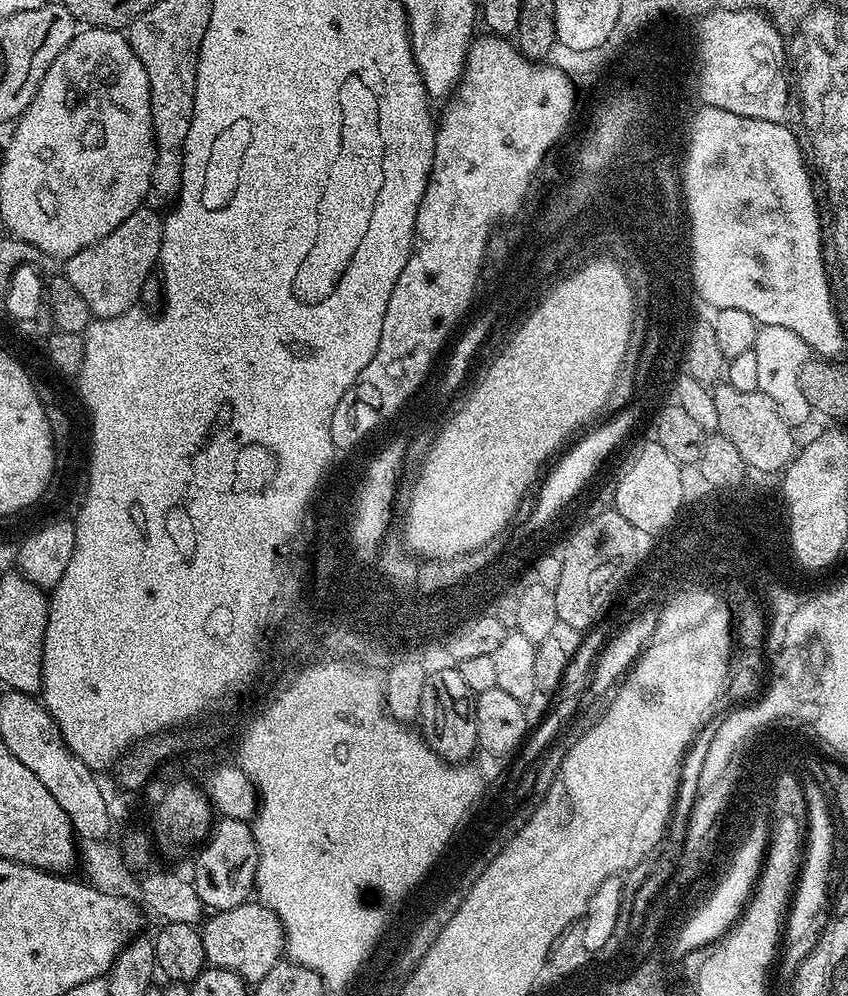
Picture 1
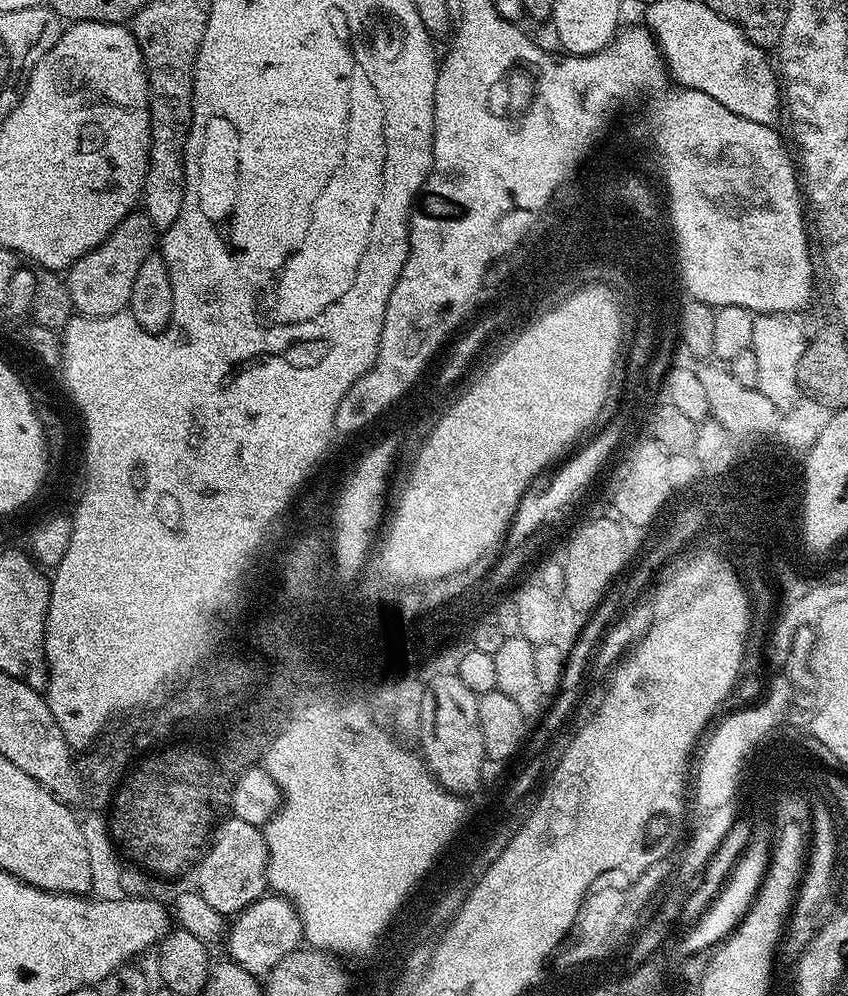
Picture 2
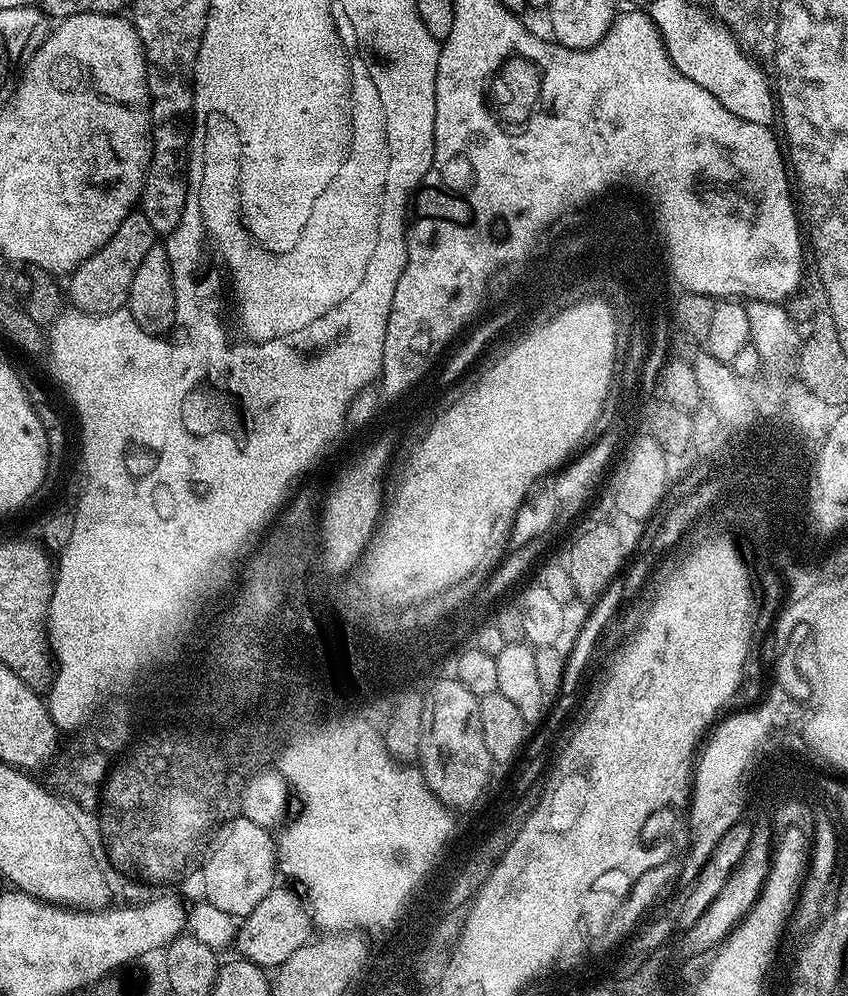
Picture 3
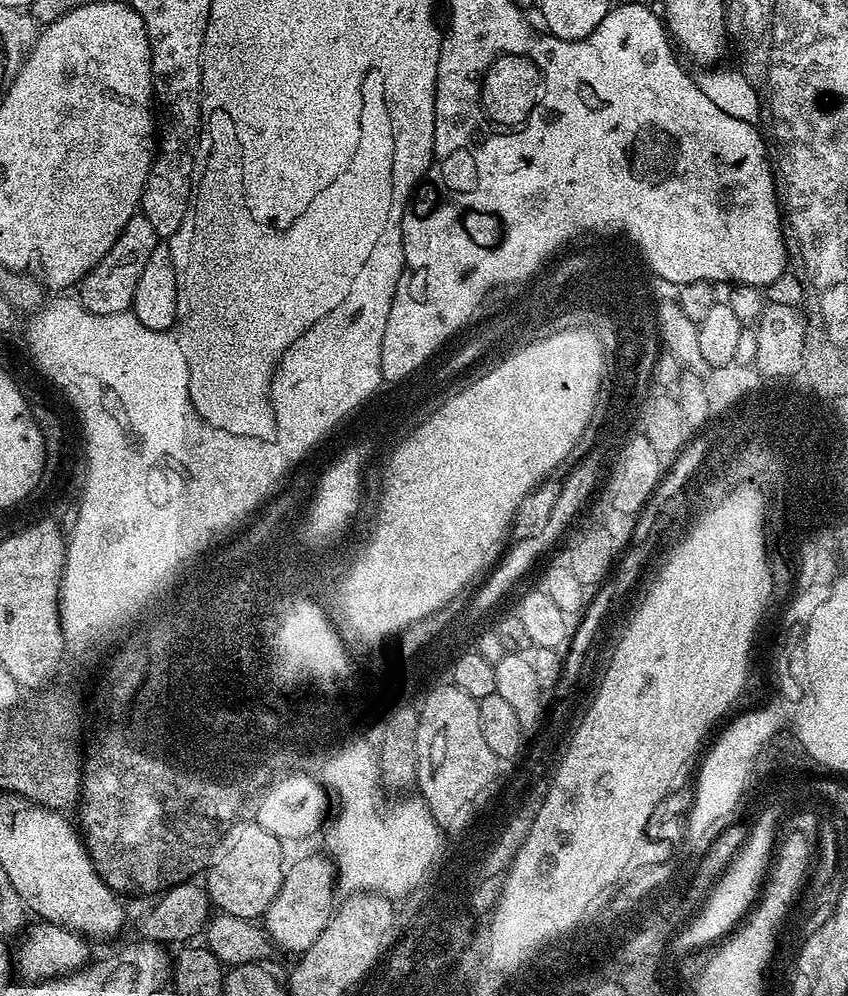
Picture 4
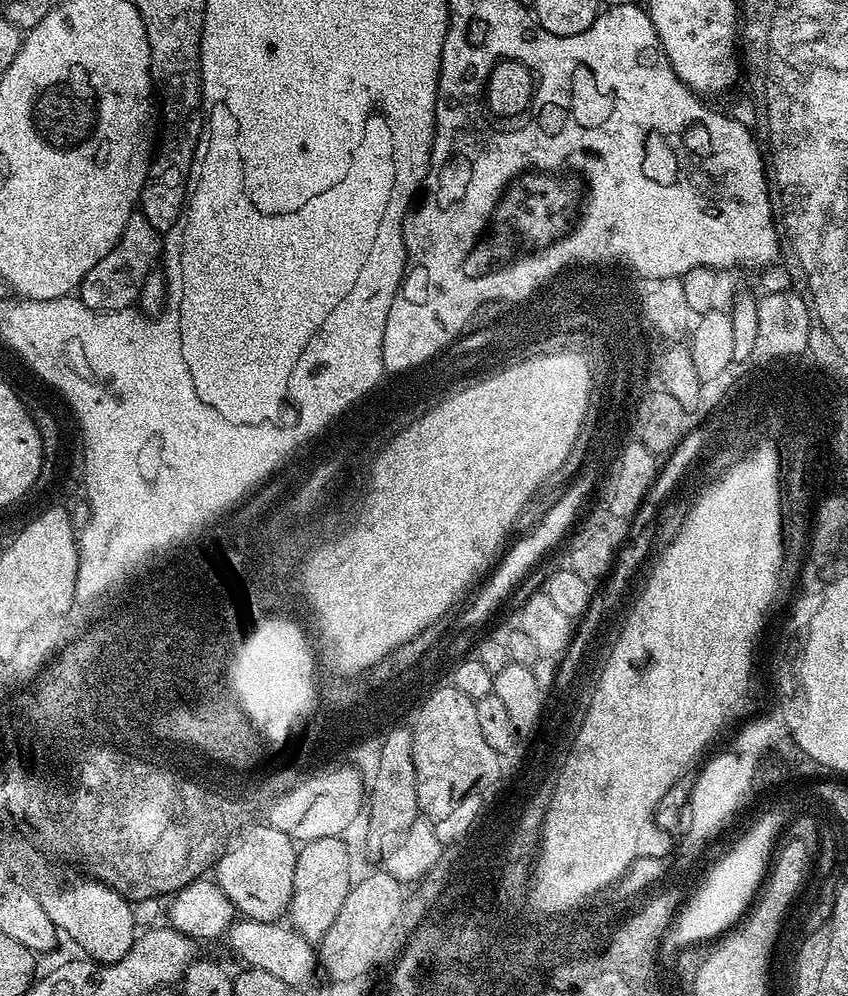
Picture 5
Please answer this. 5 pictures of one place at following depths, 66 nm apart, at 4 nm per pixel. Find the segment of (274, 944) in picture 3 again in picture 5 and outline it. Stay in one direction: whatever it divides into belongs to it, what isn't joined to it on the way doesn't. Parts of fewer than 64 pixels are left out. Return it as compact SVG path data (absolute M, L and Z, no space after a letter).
M326 838L307 841L296 853L292 900L288 903L286 913L287 919L292 919L291 927L307 940L323 940L330 926L334 926L338 910L342 910L342 902L346 902L353 883L354 869L348 865L341 844Z

